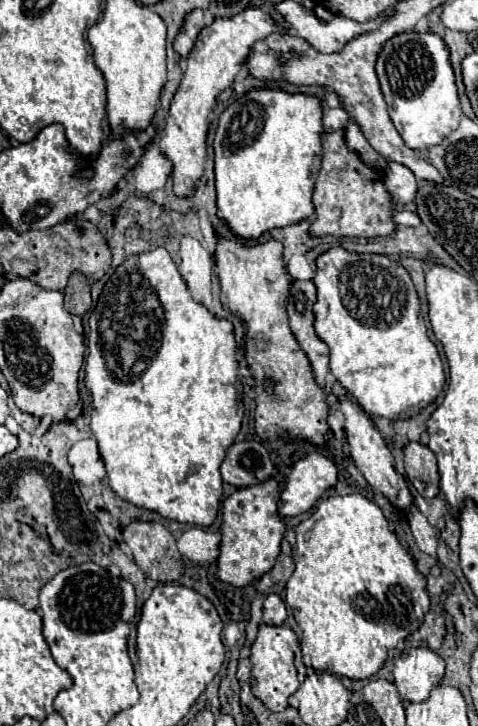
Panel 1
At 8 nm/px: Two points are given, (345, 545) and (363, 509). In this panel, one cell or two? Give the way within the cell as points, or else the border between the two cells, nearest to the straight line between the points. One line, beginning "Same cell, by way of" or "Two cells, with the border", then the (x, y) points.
Same cell, by way of (353, 524)

